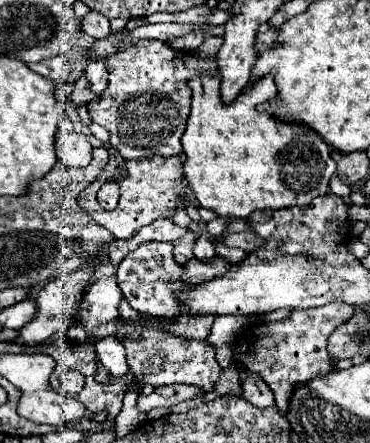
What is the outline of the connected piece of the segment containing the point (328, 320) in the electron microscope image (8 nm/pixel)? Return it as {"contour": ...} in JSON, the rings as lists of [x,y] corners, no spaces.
{"contour":[[[326,303],[316,309],[296,309],[286,319],[262,325],[248,331],[248,341],[242,343],[234,353],[234,361],[256,375],[260,375],[276,395],[276,407],[282,417],[288,413],[288,403],[298,385],[306,385],[316,377],[328,375],[334,365],[326,353],[326,341],[334,329],[354,315],[354,305]]]}

